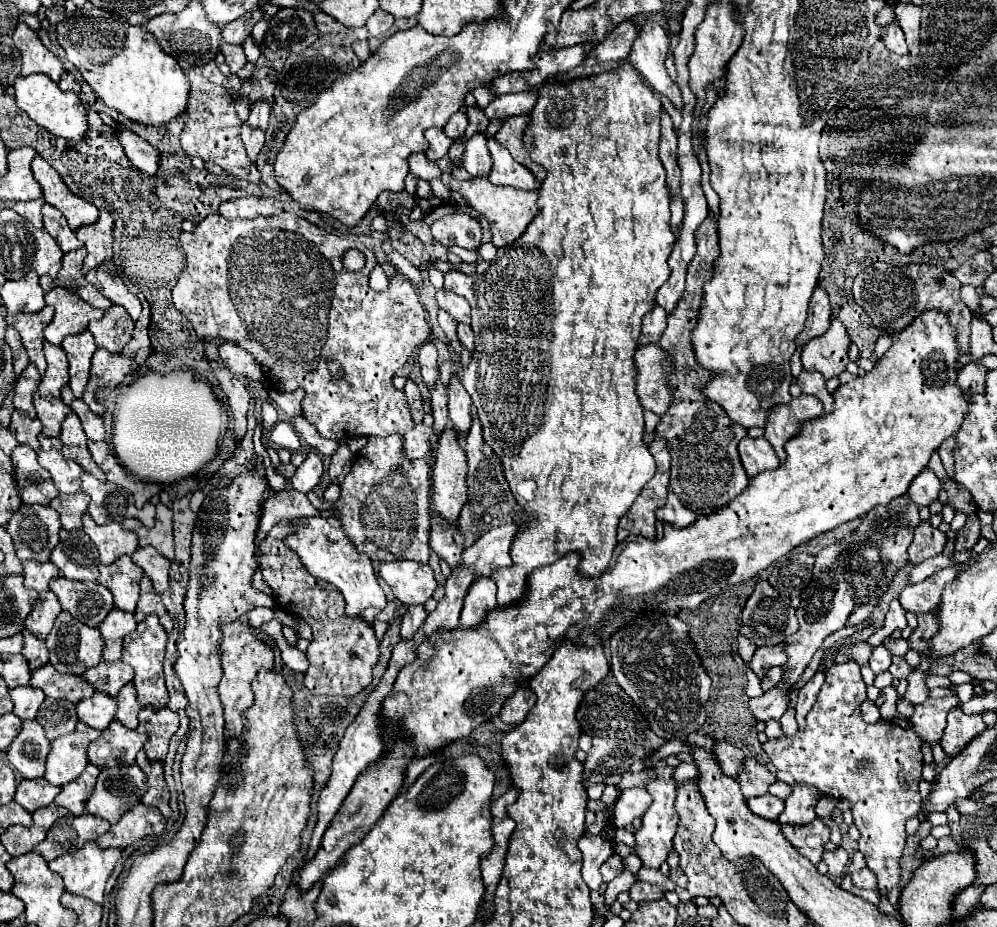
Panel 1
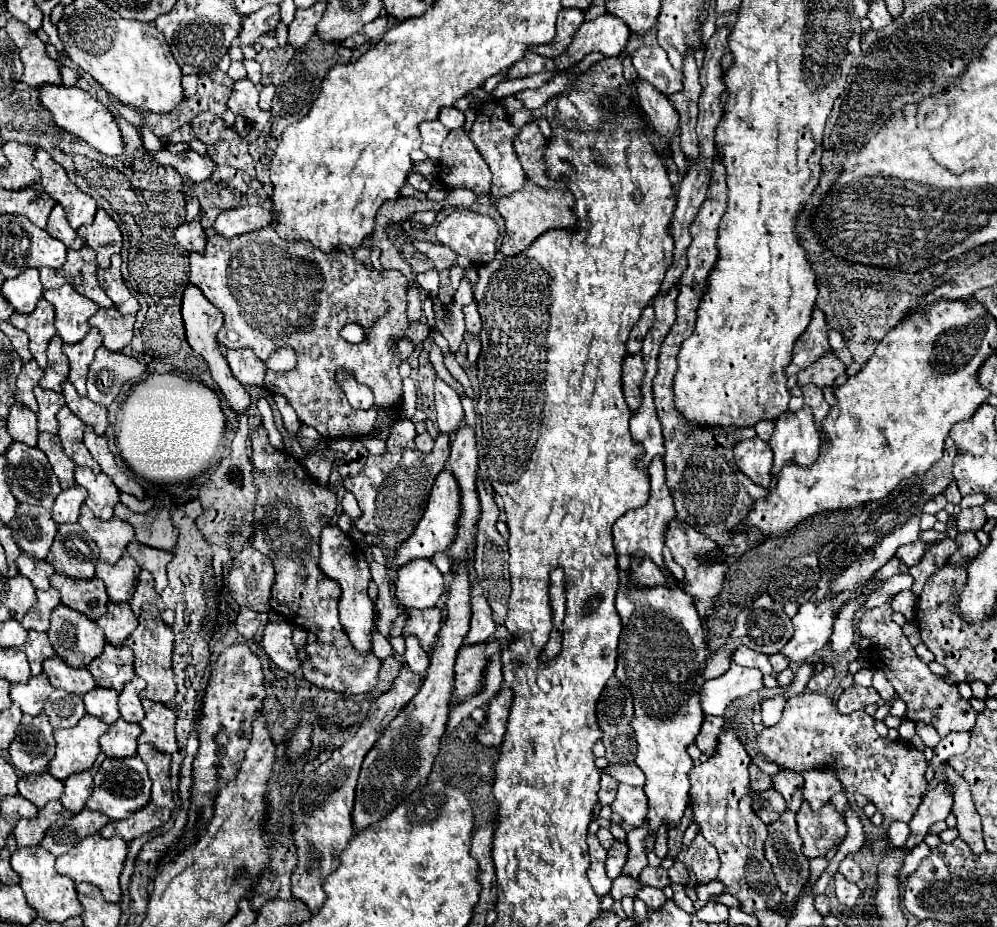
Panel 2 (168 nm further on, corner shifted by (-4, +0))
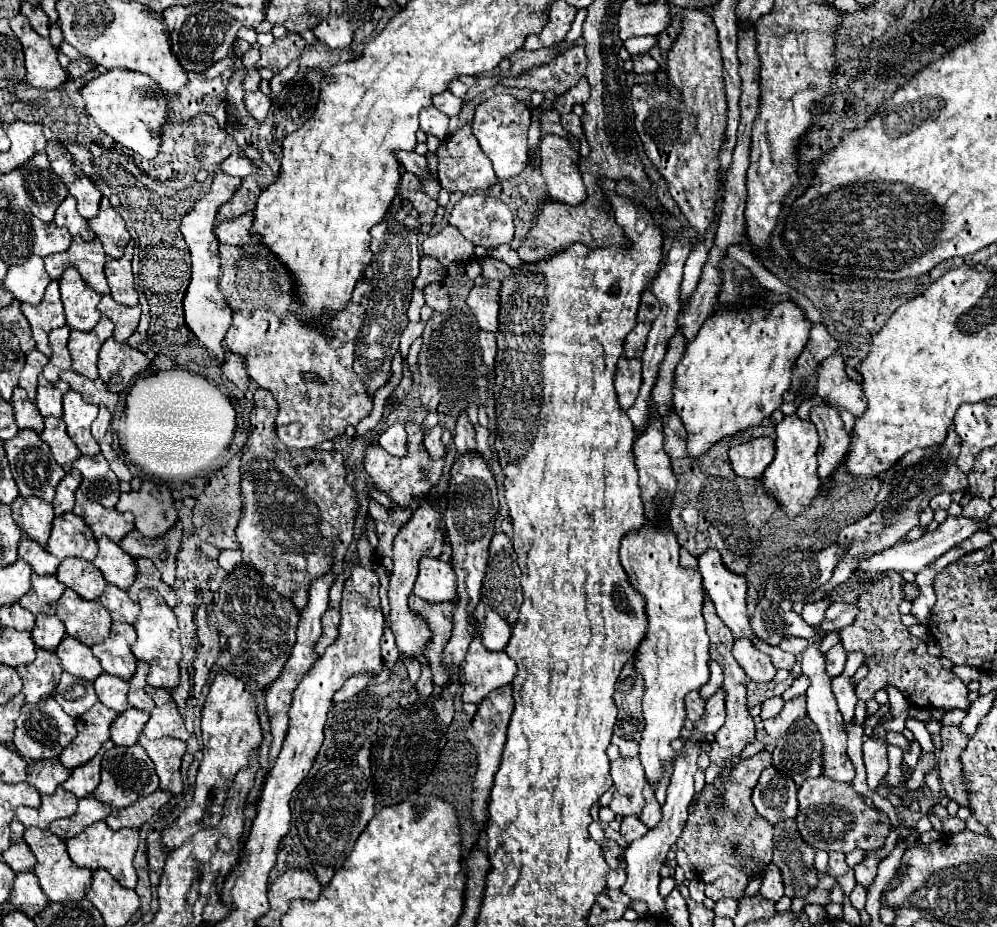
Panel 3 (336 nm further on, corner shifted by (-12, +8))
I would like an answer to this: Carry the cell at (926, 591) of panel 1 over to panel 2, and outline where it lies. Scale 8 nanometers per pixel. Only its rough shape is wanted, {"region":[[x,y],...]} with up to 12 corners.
{"region":[[958,532],[952,564],[976,556],[980,542],[974,532]]}

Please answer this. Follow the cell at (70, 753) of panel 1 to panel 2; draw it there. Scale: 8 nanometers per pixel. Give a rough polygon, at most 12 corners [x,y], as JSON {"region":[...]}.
{"region":[[86,714],[74,728],[54,730],[58,780],[92,768],[108,724]]}

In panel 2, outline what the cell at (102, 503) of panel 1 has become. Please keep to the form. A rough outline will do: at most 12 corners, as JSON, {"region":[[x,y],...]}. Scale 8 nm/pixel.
{"region":[[80,466],[76,484],[88,490],[84,504],[100,520],[110,520],[120,492],[104,472]]}

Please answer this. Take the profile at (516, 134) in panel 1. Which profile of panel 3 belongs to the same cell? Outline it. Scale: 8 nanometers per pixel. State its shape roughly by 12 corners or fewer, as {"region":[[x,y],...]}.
{"region":[[546,134],[540,172],[548,194],[566,204],[586,198],[578,152]]}

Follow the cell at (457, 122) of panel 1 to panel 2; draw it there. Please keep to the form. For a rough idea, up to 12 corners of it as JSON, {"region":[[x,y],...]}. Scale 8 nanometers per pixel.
{"region":[[452,106],[440,108],[438,120],[448,130],[464,124],[464,114]]}

